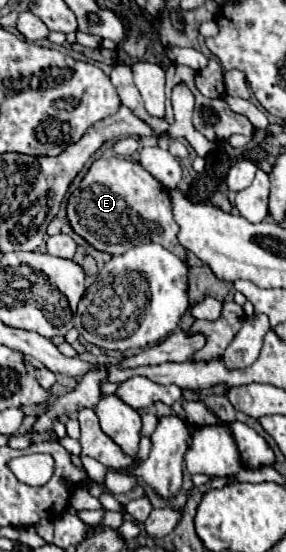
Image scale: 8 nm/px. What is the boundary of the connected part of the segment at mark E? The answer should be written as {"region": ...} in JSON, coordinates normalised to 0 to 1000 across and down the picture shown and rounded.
{"region":[[[413,284],[343,288],[315,299],[280,335],[238,357],[231,393],[259,422],[273,422],[343,455],[434,462],[469,444],[531,437],[622,462],[643,476],[657,473],[657,455],[615,429],[622,408],[601,393],[594,346],[559,339],[538,321],[517,321],[503,306],[483,310],[462,303],[413,303]]]}

